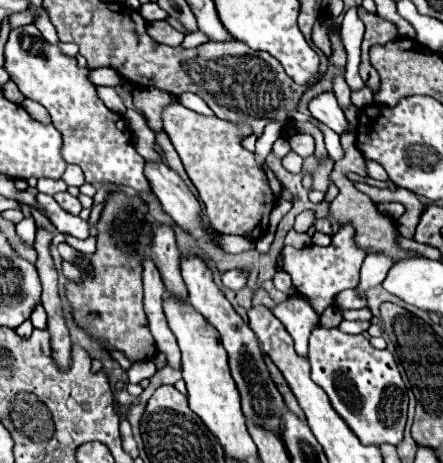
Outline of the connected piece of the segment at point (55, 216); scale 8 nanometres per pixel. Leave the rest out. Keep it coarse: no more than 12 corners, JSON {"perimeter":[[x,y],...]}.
{"perimeter":[[36,195],[58,233],[78,239],[88,237],[88,223],[72,213],[64,213],[50,195]]}

